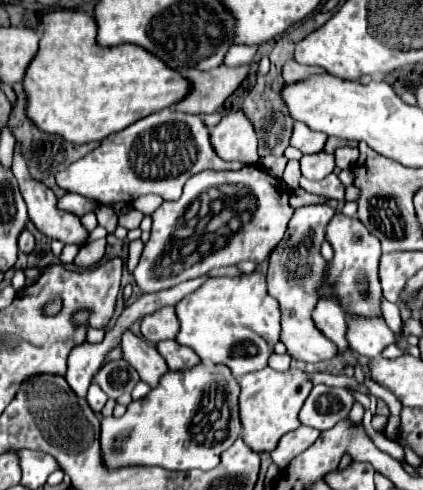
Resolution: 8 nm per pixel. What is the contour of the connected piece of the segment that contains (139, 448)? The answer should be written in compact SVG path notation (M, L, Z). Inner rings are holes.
M202 362L192 370L168 372L162 376L158 388L142 400L136 400L128 406L126 414L120 418L102 420L102 460L108 470L126 468L126 466L160 466L166 470L212 470L218 466L220 456L234 440L240 436L240 414L238 414L238 382L226 366L212 362Z

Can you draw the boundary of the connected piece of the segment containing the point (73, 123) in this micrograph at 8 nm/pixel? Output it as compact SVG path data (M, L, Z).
M54 10L42 18L42 24L44 30L40 38L40 50L26 70L24 88L28 92L28 116L44 132L60 134L74 144L104 140L106 136L120 132L136 120L164 110L190 94L190 82L170 66L166 66L160 58L154 58L154 54L150 54L148 50L142 50L134 44L108 48L98 46L98 26L94 22L94 14L86 14L82 10Z

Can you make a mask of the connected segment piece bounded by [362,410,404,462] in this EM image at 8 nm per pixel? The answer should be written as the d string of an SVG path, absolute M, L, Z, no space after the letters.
M365 410L363 417L363 424L366 432L376 442L376 446L382 450L382 452L386 452L386 454L390 454L392 458L396 458L396 460L400 460L400 462L404 462L404 452L402 452L402 446L398 444L398 442L394 442L394 440L390 440L390 438L386 438L384 434L380 434L380 432L376 432L371 426L371 420L373 415L370 410Z

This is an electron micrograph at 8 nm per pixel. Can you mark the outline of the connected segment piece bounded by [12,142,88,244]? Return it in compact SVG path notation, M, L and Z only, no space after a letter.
M16 142L16 146L14 146L12 172L14 172L14 176L16 176L18 184L20 184L20 192L22 192L24 200L26 200L28 216L30 216L30 220L34 222L34 226L36 226L40 232L44 232L48 238L52 238L52 240L60 240L60 242L64 242L64 244L70 244L70 242L84 244L84 242L86 242L88 232L86 232L84 226L80 224L78 216L74 216L74 214L70 214L70 212L62 212L62 210L58 210L58 208L56 208L58 198L54 196L54 192L52 192L46 184L38 182L38 180L34 180L34 178L30 176L28 166L26 166L26 160L24 160L24 156L22 156L22 150L20 150L20 142Z

